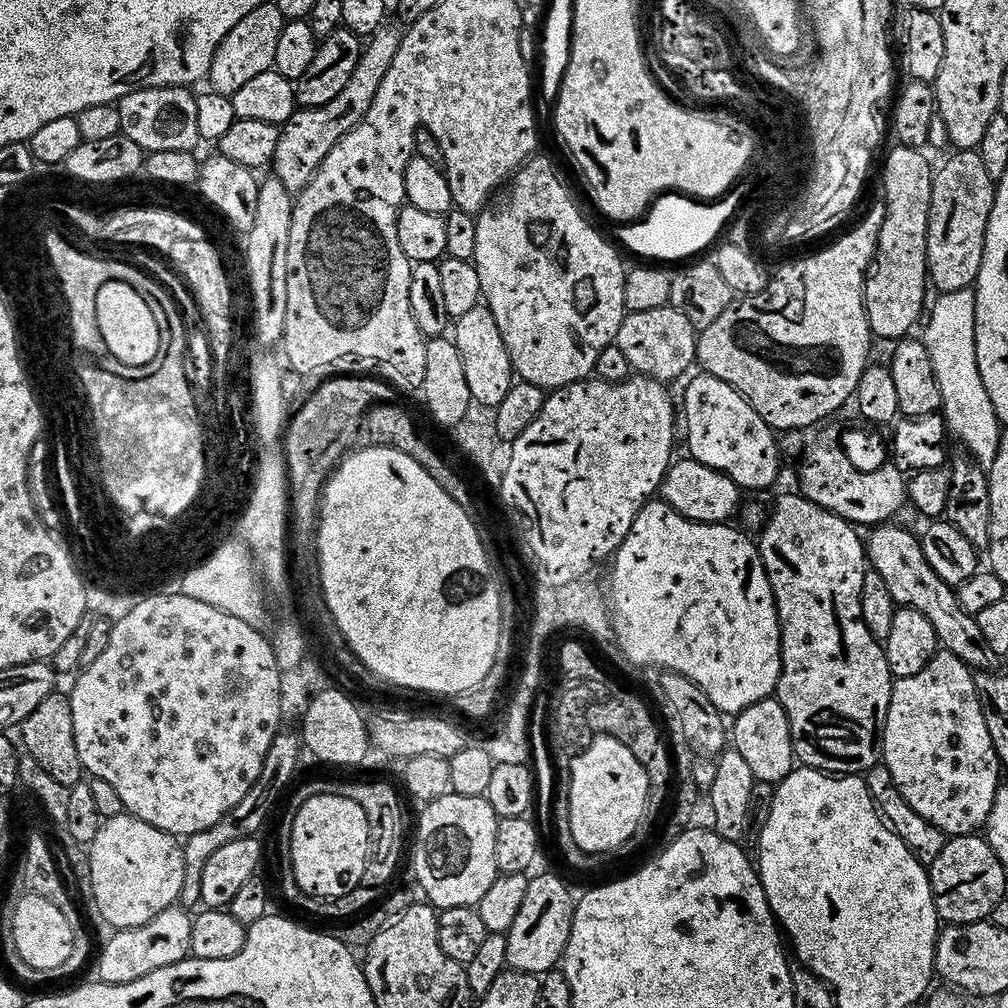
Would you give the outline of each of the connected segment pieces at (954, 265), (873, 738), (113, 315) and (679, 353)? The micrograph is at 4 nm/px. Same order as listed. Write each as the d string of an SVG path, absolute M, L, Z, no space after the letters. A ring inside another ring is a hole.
M960 150L957 156L935 173L932 182L932 209L928 227L928 275L930 284L940 294L964 294L976 284L982 268L983 251L986 250L987 223L995 206L997 181L990 178L979 151Z
M795 495L784 496L777 502L776 513L770 516L758 539L760 556L780 616L784 665L774 696L788 717L792 751L803 767L841 777L860 776L877 767L882 760L882 736L878 731L882 704L876 701L876 688L883 686L883 676L886 676L885 649L863 620L866 544L849 521L805 500L803 495Z
M114 281L102 288L97 297L98 326L106 340L106 346L109 347L109 357L112 360L116 359L118 363L125 364L128 368L144 368L147 364L155 365L161 359L162 340L160 344L160 335L162 335L162 329L155 320L151 308L149 297L145 296L140 288L132 288L120 281Z
M671 306L658 310L628 312L622 322L616 344L626 354L633 373L657 382L669 382L679 376L687 377L697 363L696 351L700 345L698 330L686 314ZM689 371L689 372L688 372ZM688 372L688 373L687 373Z

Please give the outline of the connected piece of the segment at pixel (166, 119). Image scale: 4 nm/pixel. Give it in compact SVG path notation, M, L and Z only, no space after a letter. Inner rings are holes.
M146 88L131 92L119 101L122 118L121 133L136 142L145 153L191 152L194 144L201 145L201 131L198 128L198 98L189 88Z

